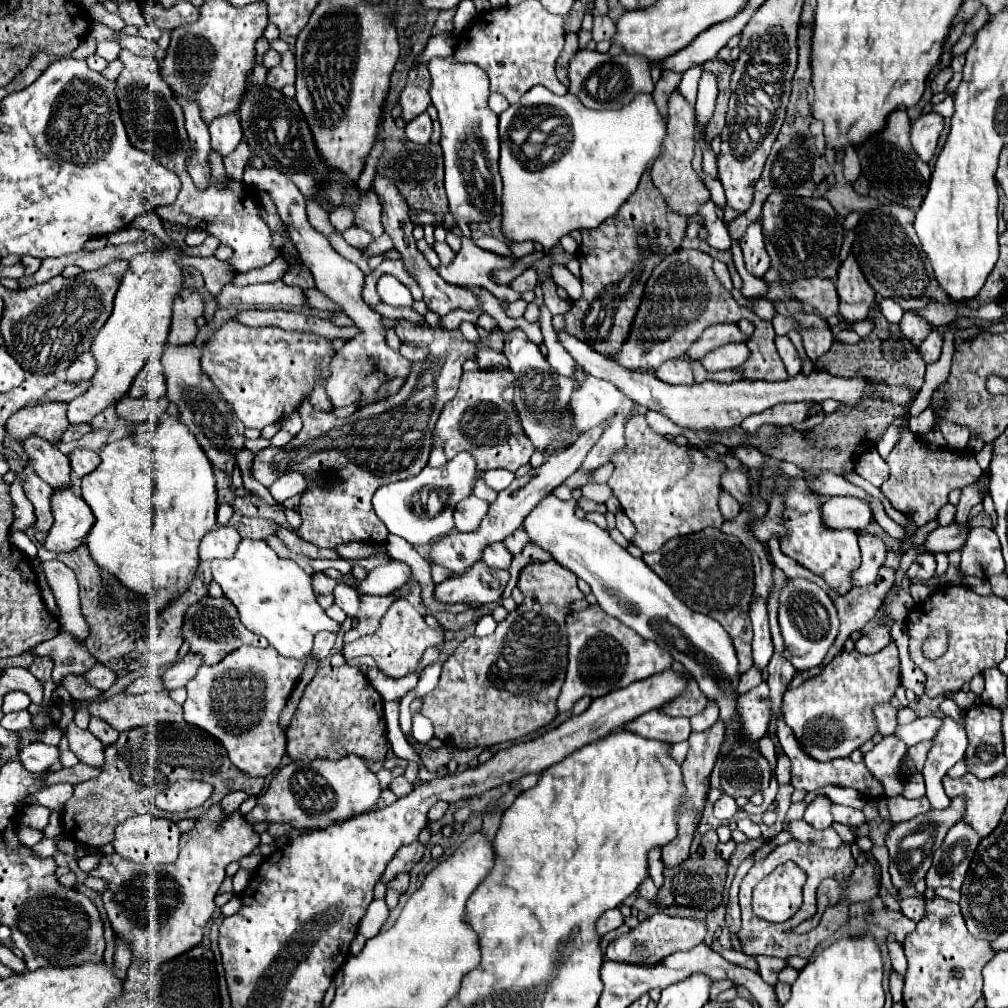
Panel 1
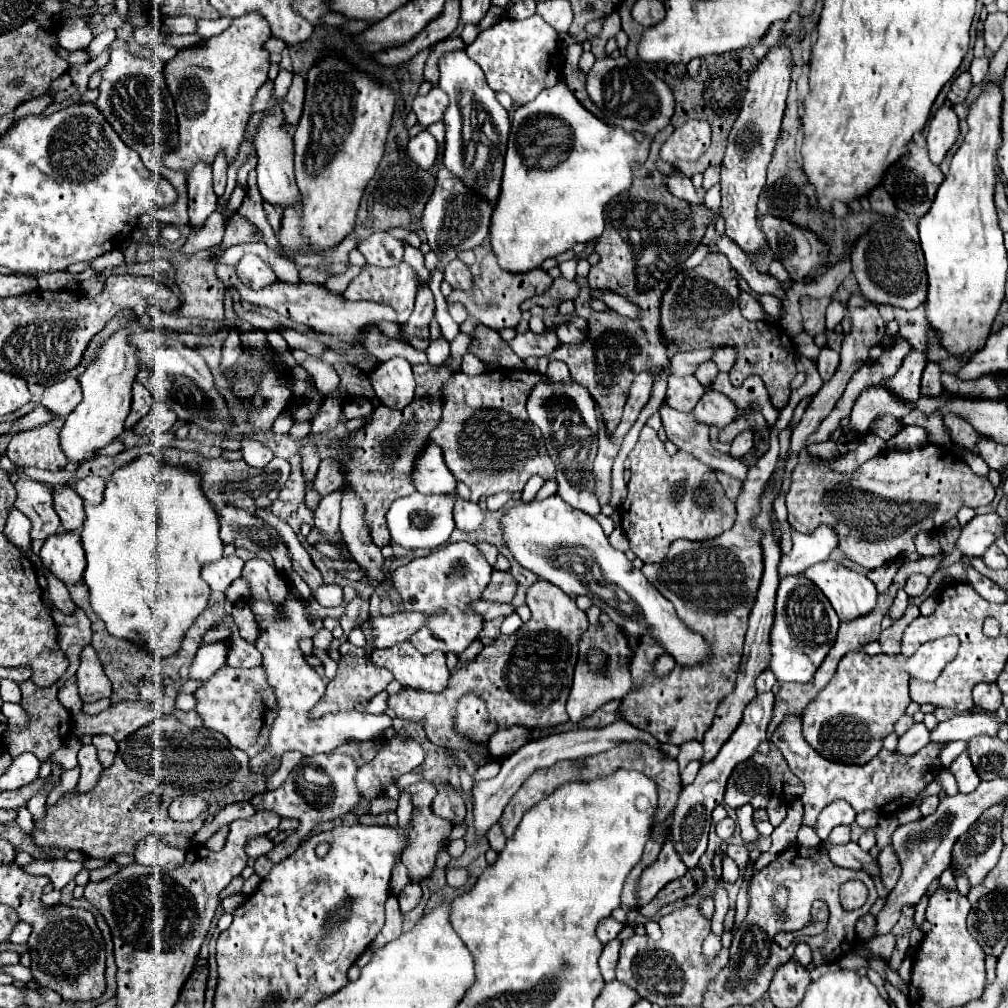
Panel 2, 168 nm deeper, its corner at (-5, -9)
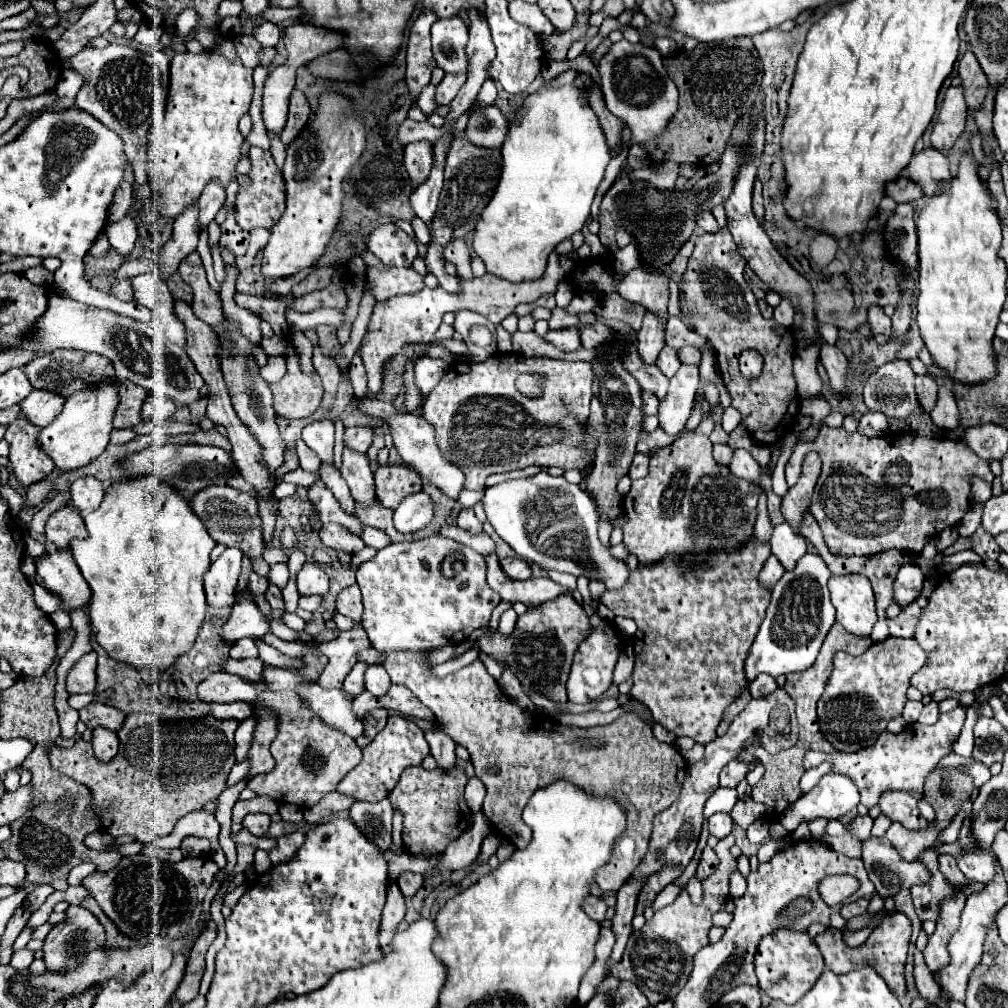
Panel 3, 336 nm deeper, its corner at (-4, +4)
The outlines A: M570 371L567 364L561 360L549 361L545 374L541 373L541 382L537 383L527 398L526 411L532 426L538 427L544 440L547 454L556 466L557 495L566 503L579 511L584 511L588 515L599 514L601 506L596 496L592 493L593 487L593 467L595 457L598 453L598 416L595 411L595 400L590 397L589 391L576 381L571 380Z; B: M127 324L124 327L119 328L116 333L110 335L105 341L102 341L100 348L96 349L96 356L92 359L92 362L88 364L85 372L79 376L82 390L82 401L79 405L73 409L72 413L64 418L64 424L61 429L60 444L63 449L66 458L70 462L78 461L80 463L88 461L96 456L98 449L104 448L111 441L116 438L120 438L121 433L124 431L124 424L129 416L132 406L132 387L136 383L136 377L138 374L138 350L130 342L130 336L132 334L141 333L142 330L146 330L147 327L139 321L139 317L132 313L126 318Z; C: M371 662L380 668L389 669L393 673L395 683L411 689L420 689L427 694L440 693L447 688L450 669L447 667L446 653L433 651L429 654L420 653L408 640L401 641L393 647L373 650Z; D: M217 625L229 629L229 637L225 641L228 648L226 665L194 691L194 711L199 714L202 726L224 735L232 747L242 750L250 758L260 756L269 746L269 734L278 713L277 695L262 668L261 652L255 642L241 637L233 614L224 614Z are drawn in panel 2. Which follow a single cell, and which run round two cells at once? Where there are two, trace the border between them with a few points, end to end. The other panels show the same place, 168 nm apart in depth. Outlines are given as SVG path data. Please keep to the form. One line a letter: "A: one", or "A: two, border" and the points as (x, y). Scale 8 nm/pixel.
A: two, border (544, 374), (554, 382), (570, 380)
B: one
C: one
D: two, border (226, 664), (234, 667), (261, 666)

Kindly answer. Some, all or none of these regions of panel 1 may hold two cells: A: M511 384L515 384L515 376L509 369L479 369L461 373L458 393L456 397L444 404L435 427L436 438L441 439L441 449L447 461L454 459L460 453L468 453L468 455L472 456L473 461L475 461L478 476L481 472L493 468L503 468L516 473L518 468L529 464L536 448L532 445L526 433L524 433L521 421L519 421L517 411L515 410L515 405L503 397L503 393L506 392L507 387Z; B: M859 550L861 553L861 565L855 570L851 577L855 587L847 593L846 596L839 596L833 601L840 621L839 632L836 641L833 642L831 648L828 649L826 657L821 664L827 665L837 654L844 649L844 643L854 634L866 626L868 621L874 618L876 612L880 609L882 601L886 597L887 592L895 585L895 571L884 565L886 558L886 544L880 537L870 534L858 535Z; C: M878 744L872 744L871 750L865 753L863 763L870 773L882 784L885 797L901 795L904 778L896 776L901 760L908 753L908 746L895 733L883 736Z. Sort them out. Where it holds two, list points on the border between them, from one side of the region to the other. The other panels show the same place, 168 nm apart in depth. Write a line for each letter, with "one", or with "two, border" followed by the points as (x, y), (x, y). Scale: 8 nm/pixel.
A: one
B: two, border (883, 565), (878, 569), (877, 575), (869, 584), (855, 587)
C: one

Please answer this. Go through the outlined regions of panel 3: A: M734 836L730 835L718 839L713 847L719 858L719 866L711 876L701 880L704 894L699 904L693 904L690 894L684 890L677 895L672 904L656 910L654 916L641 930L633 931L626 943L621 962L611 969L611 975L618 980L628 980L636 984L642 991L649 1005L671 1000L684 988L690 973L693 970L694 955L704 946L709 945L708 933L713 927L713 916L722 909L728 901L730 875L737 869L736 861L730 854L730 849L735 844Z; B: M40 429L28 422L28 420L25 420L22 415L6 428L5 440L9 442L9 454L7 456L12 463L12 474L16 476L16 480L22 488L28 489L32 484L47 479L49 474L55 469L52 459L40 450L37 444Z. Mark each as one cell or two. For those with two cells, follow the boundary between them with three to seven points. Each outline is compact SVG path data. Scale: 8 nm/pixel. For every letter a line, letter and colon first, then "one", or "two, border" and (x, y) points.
A: one
B: one

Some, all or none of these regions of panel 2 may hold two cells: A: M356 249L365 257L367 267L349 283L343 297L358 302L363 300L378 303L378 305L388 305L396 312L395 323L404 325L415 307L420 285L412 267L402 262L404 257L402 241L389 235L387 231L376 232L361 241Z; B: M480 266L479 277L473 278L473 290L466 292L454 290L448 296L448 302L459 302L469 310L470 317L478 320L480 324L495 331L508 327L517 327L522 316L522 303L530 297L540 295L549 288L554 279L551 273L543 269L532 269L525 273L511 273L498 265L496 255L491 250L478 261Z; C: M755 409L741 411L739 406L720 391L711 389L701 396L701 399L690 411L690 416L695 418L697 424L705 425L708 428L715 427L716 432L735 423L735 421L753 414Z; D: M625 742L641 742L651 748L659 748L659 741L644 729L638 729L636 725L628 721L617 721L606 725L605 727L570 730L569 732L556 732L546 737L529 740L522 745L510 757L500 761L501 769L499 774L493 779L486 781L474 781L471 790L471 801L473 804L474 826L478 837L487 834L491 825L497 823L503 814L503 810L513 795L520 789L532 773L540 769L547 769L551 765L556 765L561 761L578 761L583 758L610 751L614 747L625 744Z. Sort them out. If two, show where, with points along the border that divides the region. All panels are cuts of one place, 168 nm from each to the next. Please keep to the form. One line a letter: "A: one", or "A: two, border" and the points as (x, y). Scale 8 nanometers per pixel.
A: two, border (402, 262), (387, 267), (367, 266)
B: one
C: one
D: one

